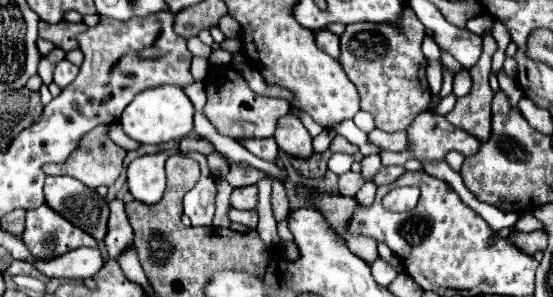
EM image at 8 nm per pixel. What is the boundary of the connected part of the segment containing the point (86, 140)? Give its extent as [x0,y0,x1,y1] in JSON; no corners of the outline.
[47,126,125,188]

